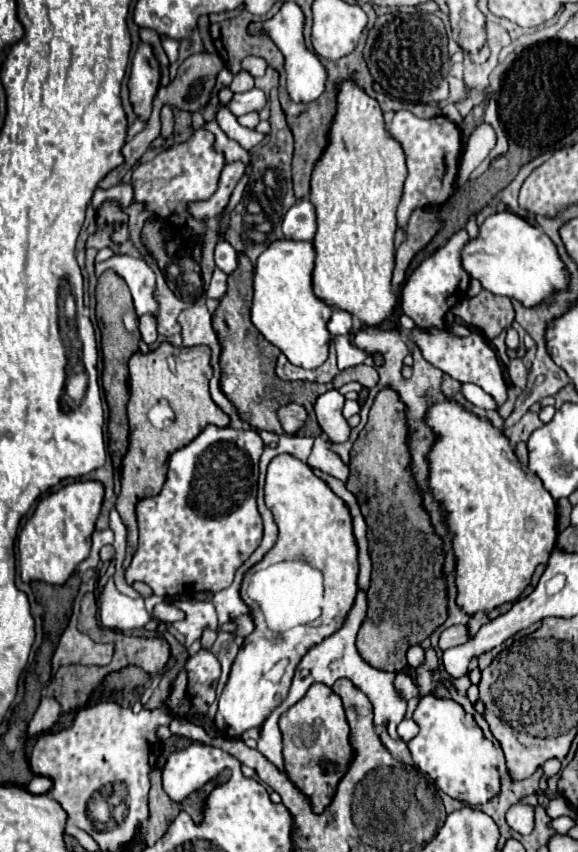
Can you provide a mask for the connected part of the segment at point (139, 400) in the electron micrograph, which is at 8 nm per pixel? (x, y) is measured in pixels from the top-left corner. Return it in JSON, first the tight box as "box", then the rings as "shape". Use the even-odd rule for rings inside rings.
{"box":[116,342,230,562],"shape":[[[160,342],[156,350],[146,354],[136,352],[130,358],[130,402],[128,402],[128,420],[130,420],[130,448],[122,460],[122,492],[116,500],[116,510],[122,516],[124,524],[128,526],[128,554],[126,562],[130,562],[136,540],[138,528],[134,518],[134,506],[138,500],[156,496],[164,482],[168,470],[168,458],[178,448],[190,444],[208,424],[214,426],[228,426],[230,416],[222,412],[220,406],[210,396],[208,380],[212,378],[210,366],[210,348],[208,346],[192,346],[192,348],[176,348],[170,342]],[[184,356],[196,356],[186,360]],[[166,400],[174,410],[176,418],[168,430],[156,430],[148,420],[148,410]]]}

